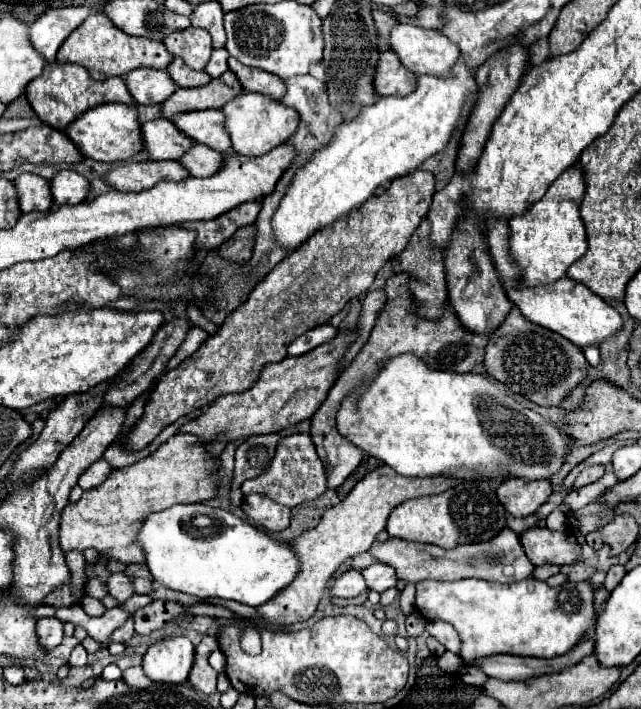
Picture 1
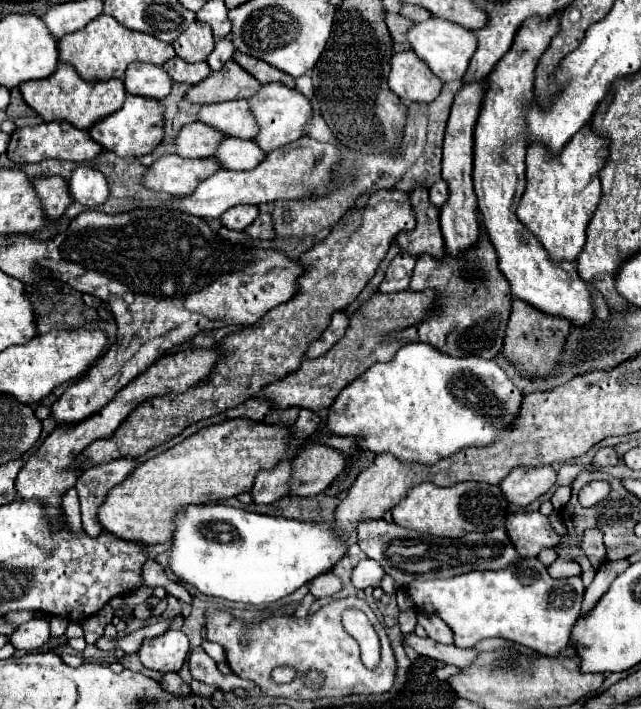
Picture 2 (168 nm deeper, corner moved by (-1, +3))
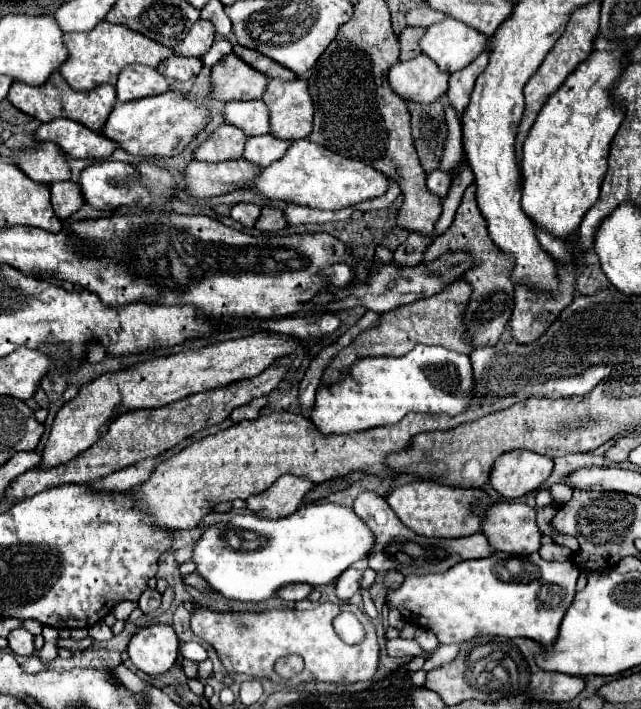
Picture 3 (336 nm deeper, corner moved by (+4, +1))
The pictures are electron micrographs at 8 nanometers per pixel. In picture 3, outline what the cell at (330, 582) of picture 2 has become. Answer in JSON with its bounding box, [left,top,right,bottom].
[276,583,312,601]

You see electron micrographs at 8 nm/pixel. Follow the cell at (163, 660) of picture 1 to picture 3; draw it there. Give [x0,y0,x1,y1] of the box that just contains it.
[128,623,180,675]

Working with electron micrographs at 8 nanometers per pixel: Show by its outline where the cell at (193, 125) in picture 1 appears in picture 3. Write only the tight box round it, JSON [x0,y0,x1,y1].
[224,101,270,137]

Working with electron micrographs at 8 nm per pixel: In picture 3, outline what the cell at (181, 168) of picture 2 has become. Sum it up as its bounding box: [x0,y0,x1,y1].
[186,159,260,197]

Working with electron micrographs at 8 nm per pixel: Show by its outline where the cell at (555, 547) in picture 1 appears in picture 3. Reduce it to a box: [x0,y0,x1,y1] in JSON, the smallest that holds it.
[482,501,540,555]

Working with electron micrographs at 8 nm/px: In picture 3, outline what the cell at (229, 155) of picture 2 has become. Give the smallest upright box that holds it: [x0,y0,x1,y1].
[244,133,292,167]

